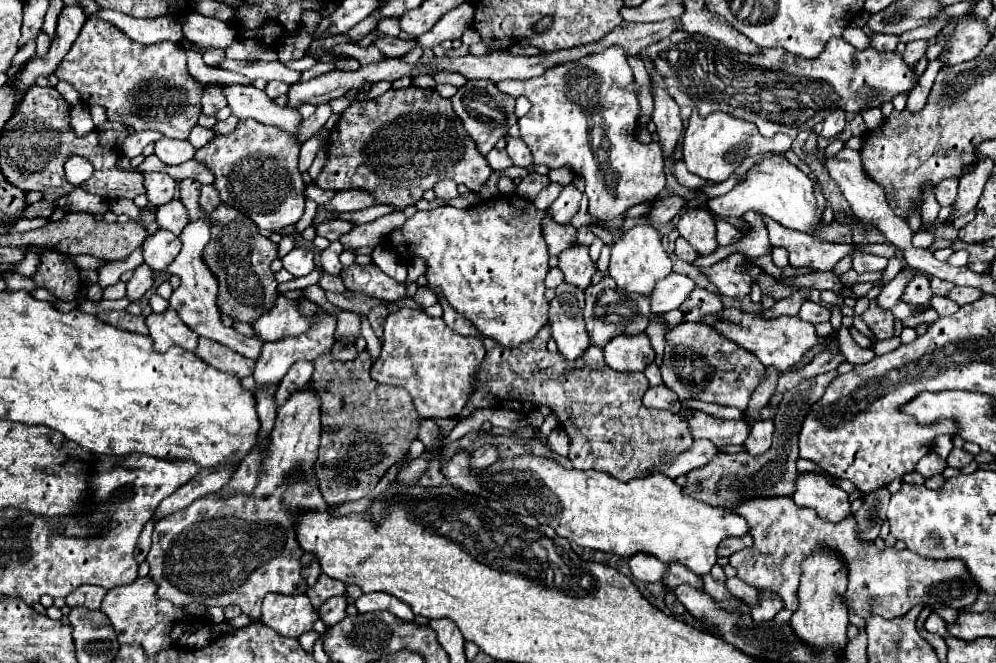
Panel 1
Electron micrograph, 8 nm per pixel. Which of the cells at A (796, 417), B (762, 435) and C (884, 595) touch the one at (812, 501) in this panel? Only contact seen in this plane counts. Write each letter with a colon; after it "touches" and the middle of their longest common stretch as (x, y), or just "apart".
A: touches (795, 484)
B: apart
C: touches (817, 512)

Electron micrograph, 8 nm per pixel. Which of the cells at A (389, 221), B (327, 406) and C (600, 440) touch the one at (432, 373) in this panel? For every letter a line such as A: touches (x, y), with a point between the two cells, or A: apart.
A: apart
B: touches (395, 386)
C: touches (475, 377)

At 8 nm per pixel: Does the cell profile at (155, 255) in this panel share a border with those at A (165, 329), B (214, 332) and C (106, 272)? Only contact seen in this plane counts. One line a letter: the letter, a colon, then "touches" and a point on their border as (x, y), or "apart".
A: apart
B: touches (176, 255)
C: touches (142, 254)

